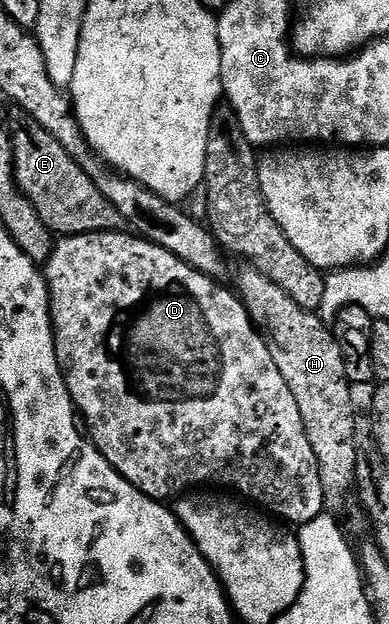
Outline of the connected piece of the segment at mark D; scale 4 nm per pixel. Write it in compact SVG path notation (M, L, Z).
M127 230L89 232L56 239L45 265L45 279L47 292L51 295L51 327L55 329L59 369L63 372L71 401L75 403L78 415L87 419L87 428L91 431L90 443L133 487L141 489L152 500L167 502L167 499L170 501L180 495L179 488L195 490L198 484L216 484L219 488L240 492L244 501L256 500L264 504L272 517L280 516L275 518L288 520L283 521L288 525L304 523L303 488L321 489L319 463L313 446L309 446L309 434L305 434L305 422L301 422L297 398L293 398L293 390L289 390L285 378L281 378L281 370L277 370L277 362L273 362L271 347L257 331L247 307L234 291L226 292L219 285L222 283L191 268L184 260L178 260L159 244L152 244L150 240Z

